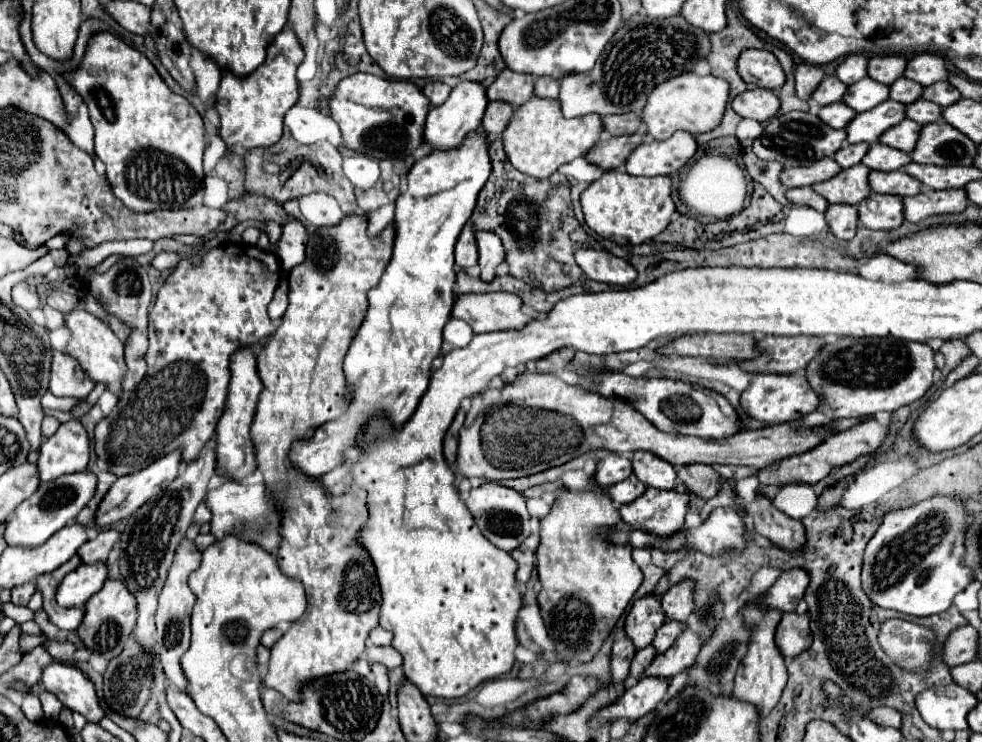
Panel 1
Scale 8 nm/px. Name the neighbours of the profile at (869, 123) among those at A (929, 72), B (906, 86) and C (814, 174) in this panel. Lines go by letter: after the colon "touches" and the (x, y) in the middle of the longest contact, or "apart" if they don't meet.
A: apart
B: touches (898, 101)
C: apart

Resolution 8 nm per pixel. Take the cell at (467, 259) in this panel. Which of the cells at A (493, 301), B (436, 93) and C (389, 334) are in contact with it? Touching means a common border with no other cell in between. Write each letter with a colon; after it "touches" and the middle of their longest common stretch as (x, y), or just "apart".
A: apart
B: apart
C: touches (455, 243)

